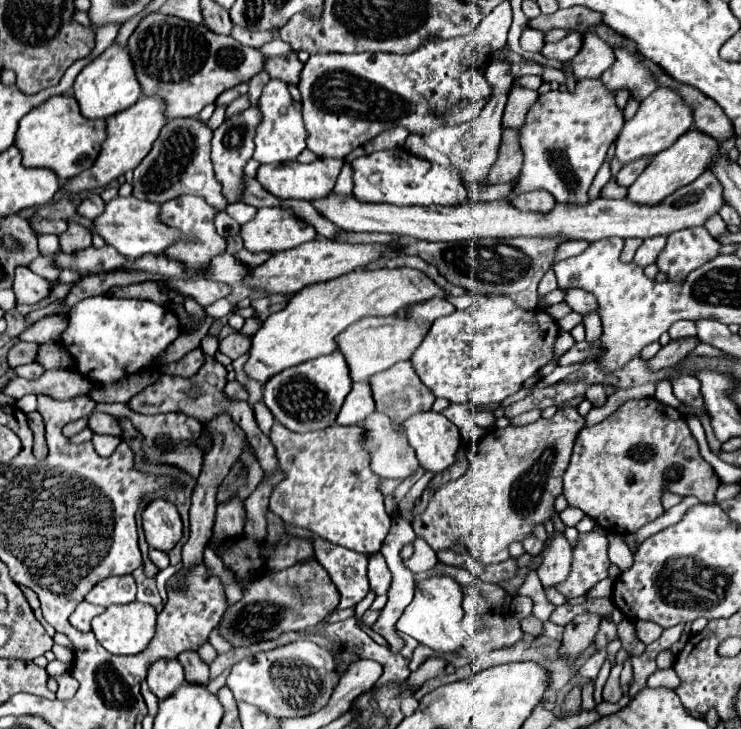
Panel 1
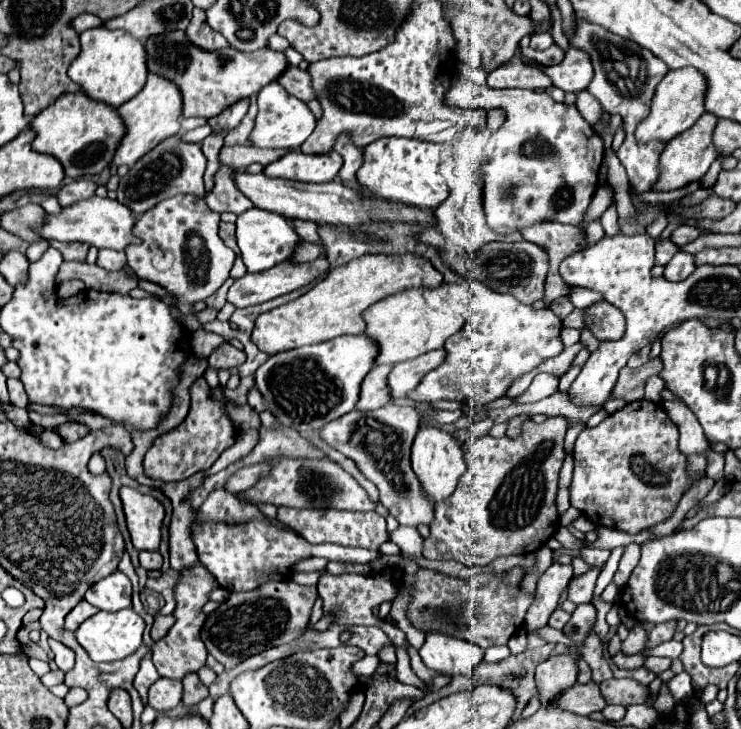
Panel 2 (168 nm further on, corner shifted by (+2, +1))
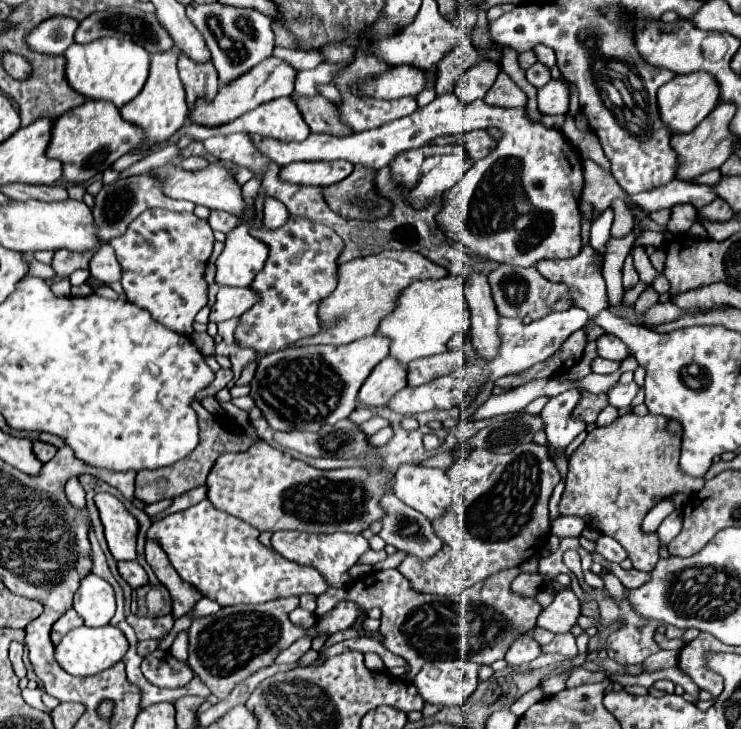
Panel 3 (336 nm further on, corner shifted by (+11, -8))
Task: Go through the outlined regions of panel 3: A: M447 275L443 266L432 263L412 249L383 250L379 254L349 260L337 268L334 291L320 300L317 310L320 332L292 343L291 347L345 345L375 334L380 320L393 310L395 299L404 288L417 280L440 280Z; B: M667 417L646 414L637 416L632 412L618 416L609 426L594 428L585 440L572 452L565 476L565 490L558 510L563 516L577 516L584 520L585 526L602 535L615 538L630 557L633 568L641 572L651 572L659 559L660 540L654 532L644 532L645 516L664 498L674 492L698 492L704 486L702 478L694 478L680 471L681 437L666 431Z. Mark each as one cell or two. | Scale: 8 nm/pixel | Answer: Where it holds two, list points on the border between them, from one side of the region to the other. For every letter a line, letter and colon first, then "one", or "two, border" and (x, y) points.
A: one
B: one

